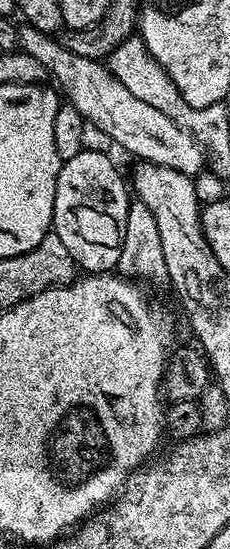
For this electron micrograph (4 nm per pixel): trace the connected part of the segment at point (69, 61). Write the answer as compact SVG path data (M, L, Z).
M23 24L21 28L17 30L21 52L32 55L36 63L44 66L58 80L57 88L69 105L76 107L76 111L80 111L80 115L87 122L95 124L105 134L110 135L118 149L127 149L134 159L148 160L154 165L163 165L189 177L203 172L208 157L202 144L189 131L181 129L175 121L168 119L164 111L132 95L124 87L124 83L111 75L102 61L84 59L84 55L68 51L61 40L55 39L49 33L36 31L31 25Z

